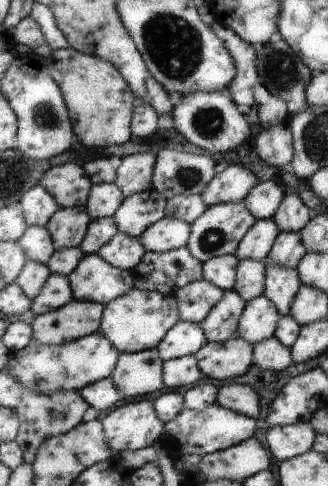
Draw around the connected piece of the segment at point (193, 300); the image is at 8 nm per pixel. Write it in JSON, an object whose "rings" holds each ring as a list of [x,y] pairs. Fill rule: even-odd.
{"rings":[[[202,279],[180,289],[176,296],[180,299],[181,319],[200,324],[210,316],[211,310],[223,300],[226,292]]]}

